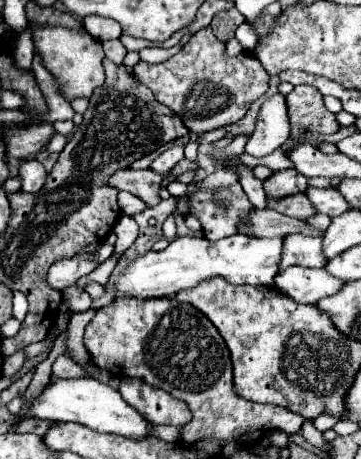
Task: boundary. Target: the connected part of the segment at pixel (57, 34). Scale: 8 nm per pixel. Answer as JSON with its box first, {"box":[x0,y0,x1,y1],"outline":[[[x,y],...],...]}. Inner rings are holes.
{"box":[29,25,105,101],"outline":[[[31,25],[29,29],[33,33],[35,53],[41,57],[43,67],[55,77],[55,83],[61,91],[61,95],[67,101],[73,101],[77,97],[91,97],[97,87],[103,85],[105,73],[103,73],[103,47],[97,39],[93,39],[83,29],[65,29],[65,27],[47,27],[47,25]]]}

